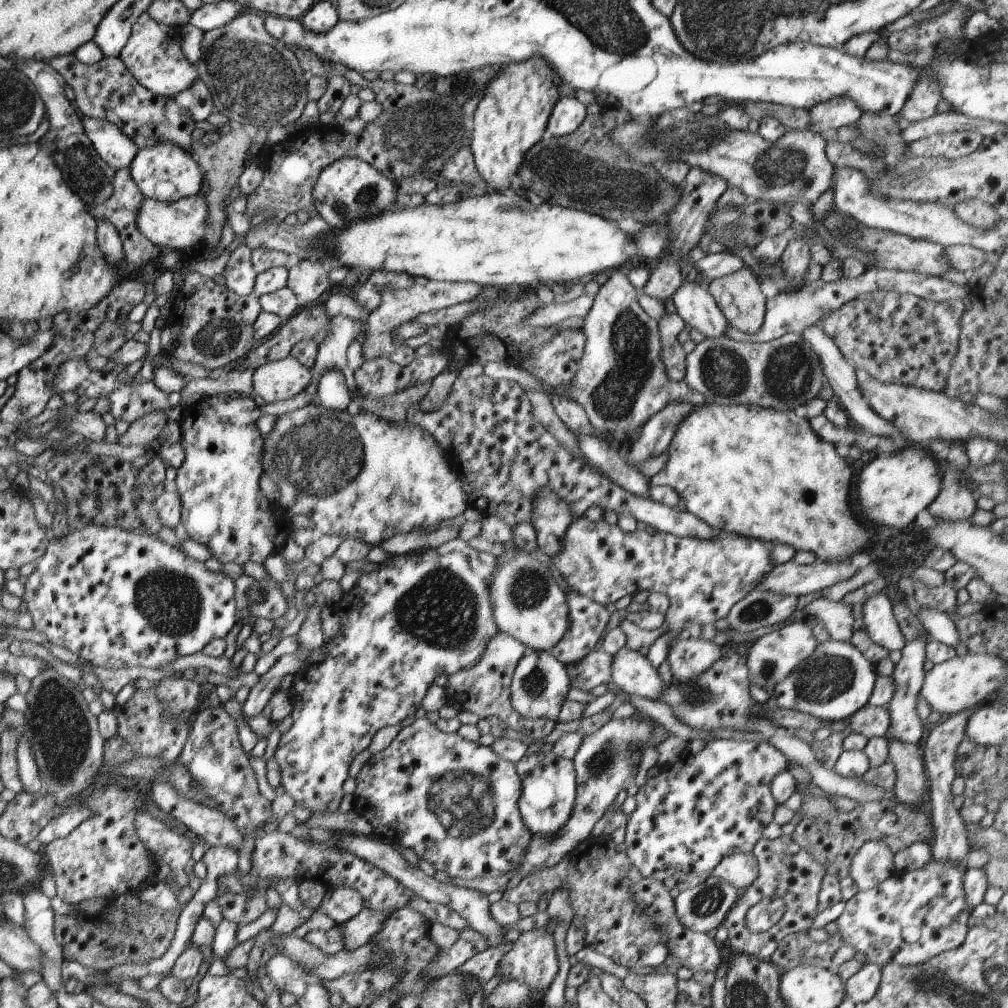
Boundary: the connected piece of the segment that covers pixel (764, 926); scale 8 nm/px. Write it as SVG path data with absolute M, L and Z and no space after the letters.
M773 895L771 898L765 898L765 900L757 902L747 910L745 926L751 933L765 932L773 924L779 922L783 912L785 912L785 902Z

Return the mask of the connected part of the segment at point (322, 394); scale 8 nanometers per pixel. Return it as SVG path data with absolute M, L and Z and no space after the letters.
M327 370L317 382L316 400L323 408L345 412L350 400L345 378L337 370Z

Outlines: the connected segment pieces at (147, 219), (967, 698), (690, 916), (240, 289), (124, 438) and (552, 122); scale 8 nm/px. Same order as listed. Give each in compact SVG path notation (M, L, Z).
M193 195L173 202L157 201L143 198L135 216L135 226L139 234L147 238L151 244L161 248L189 251L195 244L206 238L205 222L207 222L207 202L205 197Z
M966 652L933 665L924 674L918 694L929 705L931 711L937 711L943 717L975 708L985 703L985 696L998 692L1006 679L1006 663L1001 657L985 653Z
M710 875L704 882L697 884L697 886L678 892L673 900L675 916L681 922L681 926L687 928L687 931L697 933L709 932L709 930L713 930L713 928L719 927L722 924L725 915L735 904L736 898L737 892L734 886Z
M239 244L229 255L221 273L224 286L237 295L247 296L253 290L255 275L250 263L250 248Z
M161 410L149 412L129 424L126 432L117 437L117 442L121 446L147 446L151 440L162 437L166 420Z
M575 97L558 98L547 119L546 135L561 137L575 130L585 118L585 107Z

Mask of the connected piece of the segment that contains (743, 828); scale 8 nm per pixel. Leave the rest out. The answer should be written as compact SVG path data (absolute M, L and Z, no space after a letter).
M714 739L705 743L695 756L681 753L673 764L662 766L658 774L645 781L635 793L635 810L624 826L623 843L630 866L643 878L663 882L666 877L682 873L711 872L721 858L733 852L751 853L763 828L772 821L776 802L769 786L775 774L783 770L786 770L785 755L769 742Z

